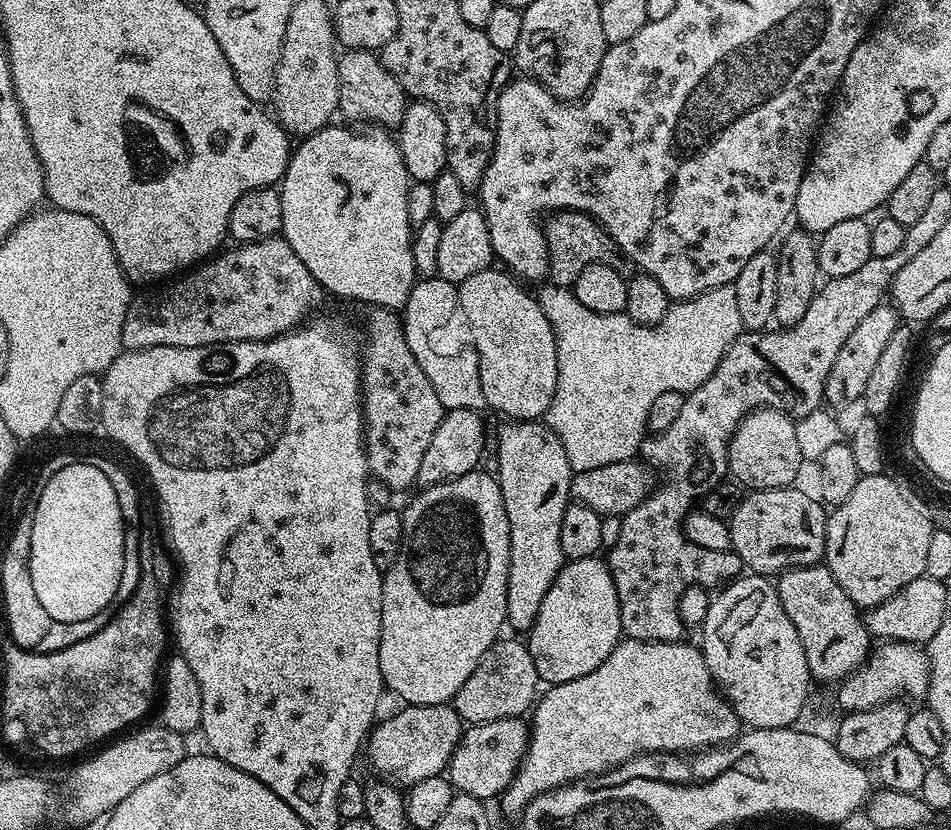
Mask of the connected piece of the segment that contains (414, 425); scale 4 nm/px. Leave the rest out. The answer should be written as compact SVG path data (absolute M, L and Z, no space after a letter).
M372 308L369 313L368 345L362 348L360 374L368 471L388 488L413 487L422 454L446 409L407 346L401 317L391 308Z

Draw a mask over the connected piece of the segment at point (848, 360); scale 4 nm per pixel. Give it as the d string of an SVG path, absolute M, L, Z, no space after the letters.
M882 302L858 326L854 326L854 334L842 342L842 350L838 350L838 358L834 358L834 366L830 366L830 374L824 380L824 400L832 410L844 408L861 399L866 390L866 382L870 382L870 373L874 370L882 350L886 350L886 342L894 334L894 330L901 327L902 317L891 303Z

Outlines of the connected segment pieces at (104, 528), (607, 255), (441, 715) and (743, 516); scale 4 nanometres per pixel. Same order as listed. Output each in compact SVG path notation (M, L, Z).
M70 470L60 472L57 480L52 480L49 488L41 488L44 494L38 499L35 507L35 521L32 523L34 530L31 537L34 539L34 549L28 555L28 565L30 566L30 582L34 582L34 594L38 594L38 602L42 602L42 610L52 621L60 622L80 622L82 619L91 618L98 614L104 607L111 605L116 600L119 578L123 568L123 540L121 538L122 523L118 506L118 497L111 490L110 480L103 480L100 472L95 470Z
M553 212L543 221L542 227L548 247L547 279L559 288L572 288L578 274L582 274L582 270L591 264L608 264L619 269L625 267L625 257L613 242L612 235L585 212Z
M451 703L435 704L434 706L409 704L401 709L401 712L396 712L393 716L386 717L385 720L383 717L368 733L366 756L368 752L368 760L372 763L373 770L380 775L377 777L396 786L411 786L422 782L422 778L439 776L447 769L460 737L466 731L466 725Z
M799 487L761 488L745 495L728 521L731 551L737 552L745 569L769 578L792 568L821 563L826 546L826 508L815 495L799 492Z

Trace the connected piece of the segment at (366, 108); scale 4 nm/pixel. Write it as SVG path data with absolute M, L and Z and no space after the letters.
M348 50L343 53L337 59L336 65L338 66L338 74L340 75L340 106L339 111L342 113L344 112L344 116L346 119L345 121L348 122L356 122L352 120L364 120L360 122L367 122L369 125L372 126L379 126L381 128L387 128L389 130L395 129L397 126L400 125L402 122L402 118L404 117L404 112L409 106L409 101L406 99L406 93L404 90L404 87L401 86L401 84L398 82L398 78L394 78L394 74L390 74L390 70L386 70L386 66L384 63L380 60L379 55L377 55L376 52L357 52L355 50Z

